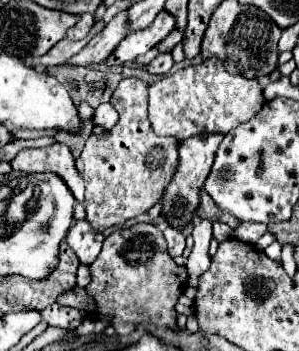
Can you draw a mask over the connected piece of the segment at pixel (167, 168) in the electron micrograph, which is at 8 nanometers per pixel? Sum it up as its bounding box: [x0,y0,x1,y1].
[77,78,179,232]

